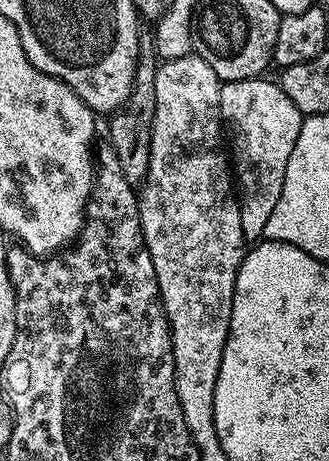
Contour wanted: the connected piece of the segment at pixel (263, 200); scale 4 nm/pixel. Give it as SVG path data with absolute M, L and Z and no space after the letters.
M260 75L240 81L225 81L219 87L222 120L239 132L232 137L230 134L229 157L234 162L233 173L241 194L238 198L241 231L247 243L258 242L263 237L265 223L269 223L269 215L273 215L277 199L281 199L281 187L285 187L285 167L289 163L289 155L293 155L293 143L297 143L297 135L301 135L305 116L276 80L267 79Z

